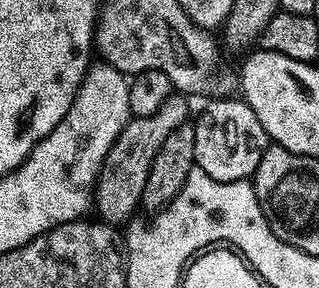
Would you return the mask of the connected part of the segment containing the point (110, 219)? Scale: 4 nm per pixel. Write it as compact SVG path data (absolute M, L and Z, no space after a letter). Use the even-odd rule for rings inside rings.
M173 93L150 117L129 118L128 124L122 129L122 133L114 141L110 153L106 153L104 163L100 166L100 177L94 188L94 211L101 220L108 225L124 223L140 207L142 189L146 189L146 177L150 177L150 169L158 149L162 149L162 141L174 133L183 123L189 122L189 100L183 94Z

